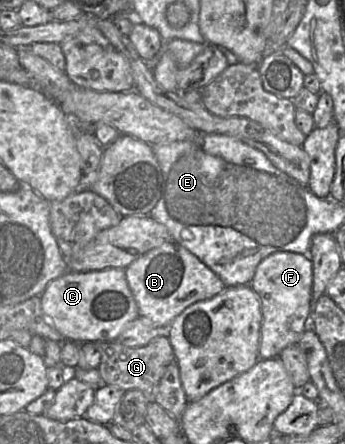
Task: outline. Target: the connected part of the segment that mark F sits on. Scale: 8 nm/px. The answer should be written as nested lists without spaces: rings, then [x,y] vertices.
[[[281,251],[258,265],[251,281],[252,289],[260,298],[263,321],[259,347],[260,359],[278,357],[288,346],[298,344],[306,331],[306,319],[312,311],[313,264],[309,256]]]

